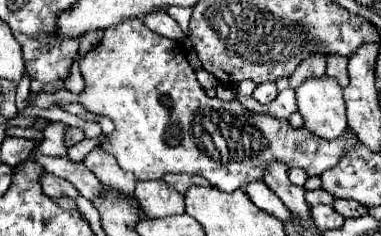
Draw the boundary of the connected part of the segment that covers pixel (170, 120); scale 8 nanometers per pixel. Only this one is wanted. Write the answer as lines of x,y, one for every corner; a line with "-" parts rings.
124,19
122,23
108,27
104,31
104,39
86,53
80,61
80,71
86,81
86,87
80,95
70,93
68,89
60,89
56,93
38,93
30,95
28,103
38,107
64,107
66,103
80,103
90,113
106,115
114,121
116,131
102,145
104,151
116,157
118,165
124,171
132,171
136,179
150,181
160,179
166,173
188,173
200,175
210,181
212,187
232,193
252,181
260,181
270,163
278,161
288,167
302,167
310,177
322,175
332,169
352,145
358,143
356,133
348,127
338,139
328,141
316,137
306,127
294,129
286,119
278,119
264,113
252,113
244,109
238,101
220,101
218,97
206,97
204,89
196,81
194,69
188,65
186,55
182,53
182,45
168,37
162,37
150,31
140,19

